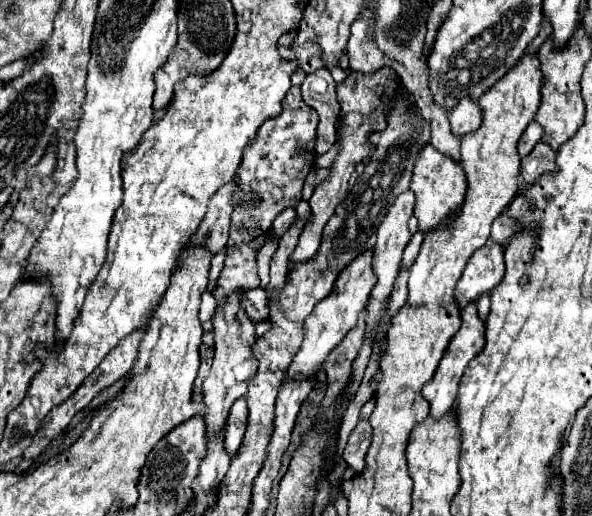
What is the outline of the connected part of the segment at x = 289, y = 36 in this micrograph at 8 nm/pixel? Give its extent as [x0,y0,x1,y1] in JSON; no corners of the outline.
[278,28,296,58]

